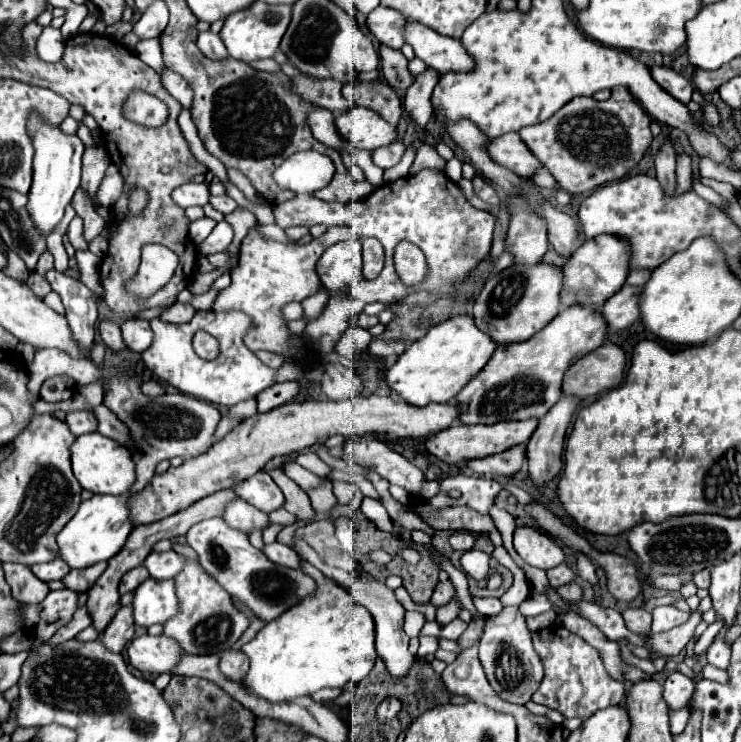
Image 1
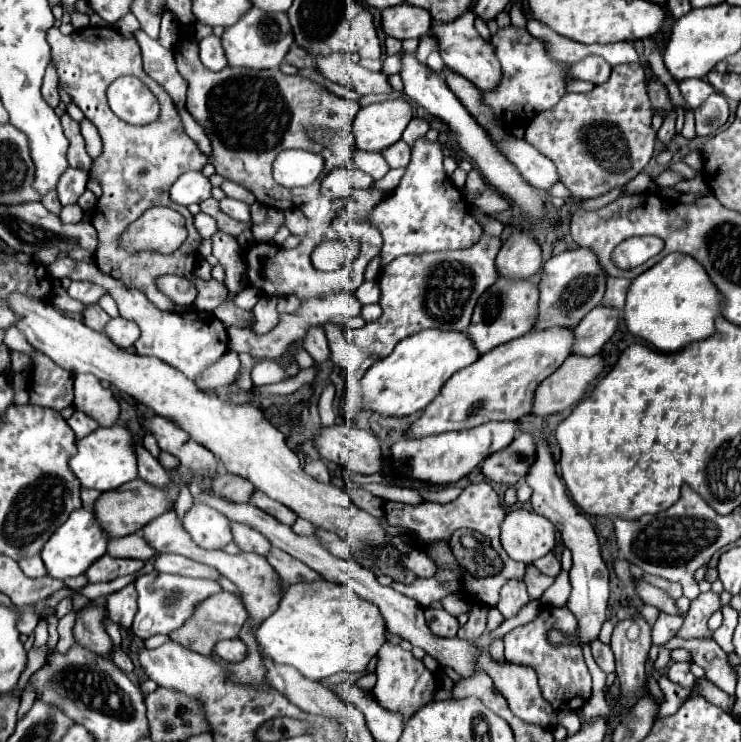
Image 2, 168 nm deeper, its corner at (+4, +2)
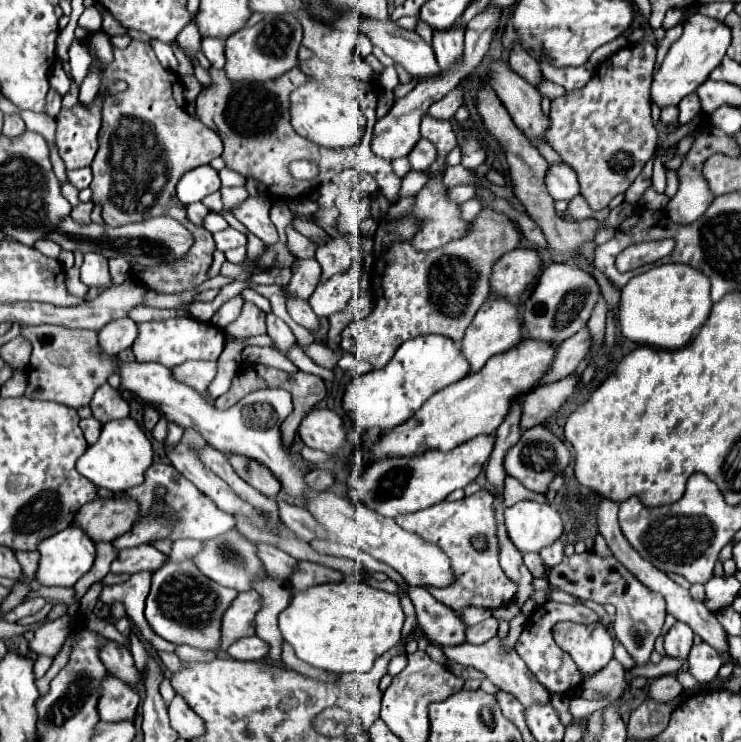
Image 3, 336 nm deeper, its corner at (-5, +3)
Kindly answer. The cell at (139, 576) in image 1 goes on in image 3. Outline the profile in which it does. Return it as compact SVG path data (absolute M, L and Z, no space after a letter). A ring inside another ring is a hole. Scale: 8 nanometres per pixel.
M137 546L121 550L117 560L111 564L111 572L115 574L135 574L141 570L157 570L167 560L163 552L159 552L155 546Z

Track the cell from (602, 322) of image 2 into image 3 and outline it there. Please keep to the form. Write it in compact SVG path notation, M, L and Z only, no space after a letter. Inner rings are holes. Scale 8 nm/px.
M585 326L583 330L579 330L577 334L573 334L563 344L557 346L557 356L543 382L555 382L569 376L577 368L577 364L585 360L589 350L591 350L591 334L589 328Z

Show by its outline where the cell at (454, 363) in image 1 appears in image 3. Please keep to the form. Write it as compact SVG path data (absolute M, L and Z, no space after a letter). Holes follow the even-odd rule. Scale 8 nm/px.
M427 334L401 344L385 368L355 378L343 396L343 408L359 428L393 428L407 422L435 392L469 374L469 360L447 336Z

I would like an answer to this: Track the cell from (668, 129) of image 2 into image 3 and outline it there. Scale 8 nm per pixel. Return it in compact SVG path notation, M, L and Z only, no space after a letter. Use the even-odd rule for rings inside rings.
M689 94L687 98L683 98L679 102L679 124L689 122L699 110L701 110L701 104L699 104L697 94Z

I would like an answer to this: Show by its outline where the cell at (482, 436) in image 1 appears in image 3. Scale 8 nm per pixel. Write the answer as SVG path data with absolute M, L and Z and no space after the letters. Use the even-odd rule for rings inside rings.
M481 434L449 452L427 450L415 456L381 458L379 462L373 462L361 478L349 478L349 496L353 502L367 502L367 506L371 506L375 512L391 518L423 510L445 500L453 490L465 488L469 482L473 482L479 476L483 464L489 460L493 446L495 436Z

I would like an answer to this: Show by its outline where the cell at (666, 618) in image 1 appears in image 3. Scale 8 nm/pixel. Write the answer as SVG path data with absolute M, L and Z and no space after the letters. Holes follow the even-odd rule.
M675 622L667 634L663 634L665 640L665 652L669 656L681 656L687 658L691 646L693 646L693 630L685 622Z

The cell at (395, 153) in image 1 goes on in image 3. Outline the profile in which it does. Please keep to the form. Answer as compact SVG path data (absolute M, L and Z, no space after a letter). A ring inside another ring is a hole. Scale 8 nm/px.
M421 138L421 142L411 150L407 160L413 170L427 170L427 166L431 166L431 162L435 160L435 148L431 146L431 142Z

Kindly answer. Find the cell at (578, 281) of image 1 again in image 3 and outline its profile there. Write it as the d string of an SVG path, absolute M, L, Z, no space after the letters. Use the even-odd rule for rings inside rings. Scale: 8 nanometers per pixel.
M553 262L543 270L539 284L533 290L533 296L525 302L523 320L527 332L535 340L561 344L589 322L591 312L597 306L597 300L599 300L599 284L591 274L581 270L577 264Z

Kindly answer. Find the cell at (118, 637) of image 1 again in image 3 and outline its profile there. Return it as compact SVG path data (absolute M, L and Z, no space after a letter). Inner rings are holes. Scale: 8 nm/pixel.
M137 572L133 574L127 582L123 584L115 584L115 586L105 586L101 590L101 600L105 604L115 604L121 602L125 606L127 618L135 624L135 628L139 630L141 640L149 642L153 648L157 650L165 650L165 652L173 652L175 646L163 638L159 638L151 626L145 620L145 598L149 594L149 586L151 586L151 574L149 572Z

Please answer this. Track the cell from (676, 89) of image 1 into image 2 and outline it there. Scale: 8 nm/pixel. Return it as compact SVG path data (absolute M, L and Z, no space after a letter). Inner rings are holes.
M686 79L680 83L680 91L682 91L686 103L692 109L696 109L714 93L714 87L710 87L706 83L706 79Z

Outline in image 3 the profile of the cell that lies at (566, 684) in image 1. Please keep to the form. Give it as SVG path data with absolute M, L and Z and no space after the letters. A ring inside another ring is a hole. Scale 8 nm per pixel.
M545 602L541 606L537 606L531 616L527 618L525 630L521 632L519 640L517 640L517 652L519 656L525 660L525 664L529 666L529 670L535 674L535 678L551 692L551 694L567 694L567 692L575 692L581 688L583 684L583 674L579 674L581 670L577 670L575 662L571 660L571 656L567 652L563 652L551 634L551 628L561 622L561 620L571 620L577 624L591 624L595 620L599 620L599 616L589 610L587 606L581 604L559 604L559 602Z

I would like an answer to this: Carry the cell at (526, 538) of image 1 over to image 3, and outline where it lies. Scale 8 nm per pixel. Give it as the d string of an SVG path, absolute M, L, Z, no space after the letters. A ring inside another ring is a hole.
M529 500L505 508L505 526L519 552L539 552L557 542L563 534L561 514L549 504Z

